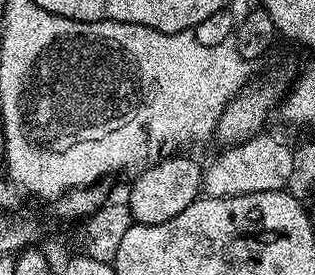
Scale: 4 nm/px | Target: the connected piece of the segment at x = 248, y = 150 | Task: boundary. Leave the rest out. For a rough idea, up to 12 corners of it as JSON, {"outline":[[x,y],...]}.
{"outline":[[269,133],[205,164],[202,195],[286,187],[292,147]]}

